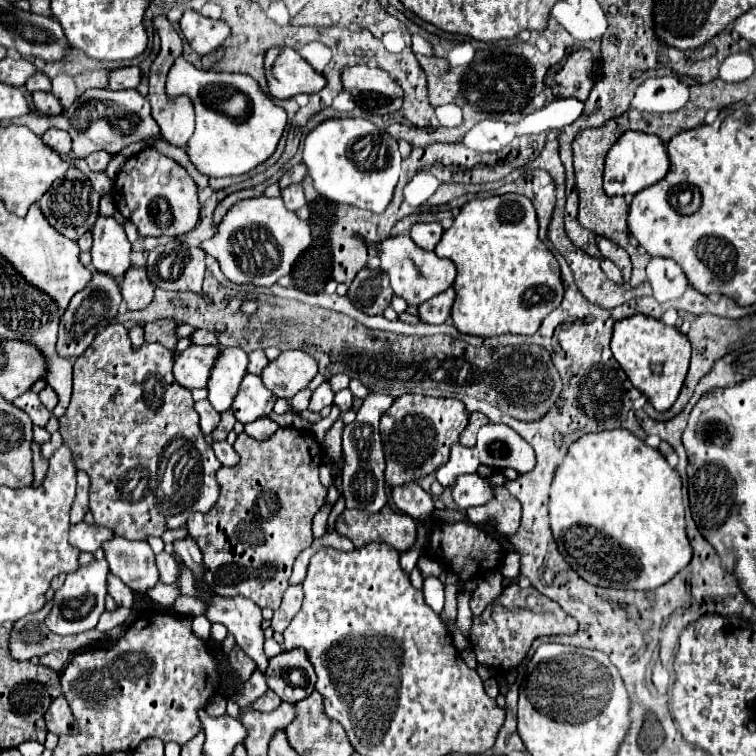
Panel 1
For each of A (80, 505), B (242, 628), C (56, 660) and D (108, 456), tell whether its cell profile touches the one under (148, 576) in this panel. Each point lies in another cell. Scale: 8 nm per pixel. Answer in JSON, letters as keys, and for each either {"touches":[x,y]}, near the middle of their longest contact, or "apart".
{"A":"apart","B":"apart","C":"apart","D":{"touches":[130,539]}}

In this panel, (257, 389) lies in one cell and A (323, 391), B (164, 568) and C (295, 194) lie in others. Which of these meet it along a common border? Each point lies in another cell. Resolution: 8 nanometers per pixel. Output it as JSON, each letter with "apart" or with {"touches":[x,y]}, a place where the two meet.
{"A":"apart","B":"apart","C":"apart"}

